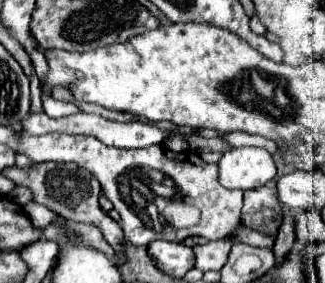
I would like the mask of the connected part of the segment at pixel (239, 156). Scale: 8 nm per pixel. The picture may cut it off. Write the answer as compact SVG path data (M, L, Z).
M242 146L222 154L220 162L220 184L224 188L250 190L264 186L276 176L276 166L268 150Z

